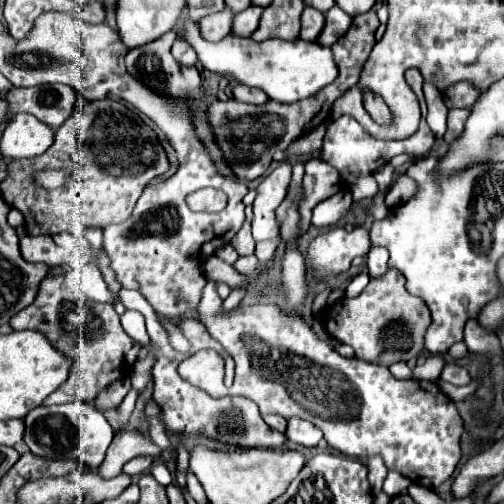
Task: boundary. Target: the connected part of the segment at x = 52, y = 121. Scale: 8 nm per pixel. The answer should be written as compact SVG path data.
M53 83L19 89L15 87L5 95L13 113L31 113L51 129L59 129L63 121L73 113L77 93L69 85Z

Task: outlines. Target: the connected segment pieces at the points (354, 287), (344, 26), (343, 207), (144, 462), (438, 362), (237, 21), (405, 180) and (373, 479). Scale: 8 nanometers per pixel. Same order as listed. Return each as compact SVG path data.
M367 273L355 275L355 277L351 279L351 283L349 283L345 295L347 295L347 297L357 297L357 295L367 287L367 283L369 283L369 275L367 275Z
M335 5L325 15L325 29L321 31L317 43L325 45L325 47L331 47L339 37L343 37L347 33L349 27L351 27L351 17Z
M339 191L333 197L325 199L323 203L319 203L313 209L313 219L311 225L315 225L317 229L327 229L337 225L351 209L353 201L351 201L351 193L349 191Z
M138 456L134 459L131 459L125 467L123 467L123 473L127 475L141 475L145 473L147 469L151 467L151 456Z
M430 355L421 366L413 370L413 379L437 381L444 368L445 359L442 355Z
M251 5L247 11L237 13L235 19L233 19L233 29L231 29L231 33L239 35L239 37L249 37L249 35L253 35L253 31L259 27L261 13L263 13L263 9L261 9L261 7L255 7L255 5Z
M401 175L393 183L393 187L389 189L389 193L385 197L385 203L387 203L387 207L397 207L397 205L405 203L413 193L415 193L415 181L409 179L407 175Z
M369 457L367 459L367 469L369 469L369 483L373 487L375 493L381 491L381 485L383 485L383 479L387 475L387 467L383 463L381 457Z

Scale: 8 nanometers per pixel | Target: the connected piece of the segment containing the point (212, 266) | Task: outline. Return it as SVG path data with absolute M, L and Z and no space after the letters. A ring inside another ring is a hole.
M209 257L207 261L203 261L201 265L203 269L203 275L205 279L217 279L217 281L223 281L227 283L229 287L237 287L239 283L247 283L247 277L237 273L231 265L227 265L225 261L221 261L219 257Z

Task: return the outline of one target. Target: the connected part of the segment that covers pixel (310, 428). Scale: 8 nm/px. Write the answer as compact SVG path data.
M299 417L289 419L285 435L293 443L299 443L303 447L317 447L317 443L323 439L323 431L319 427L315 427L311 421L303 421Z

